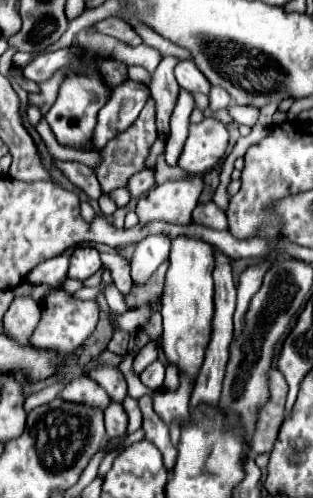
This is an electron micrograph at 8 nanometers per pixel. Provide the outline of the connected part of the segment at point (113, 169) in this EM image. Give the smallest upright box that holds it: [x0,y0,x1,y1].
[94,99,158,193]

